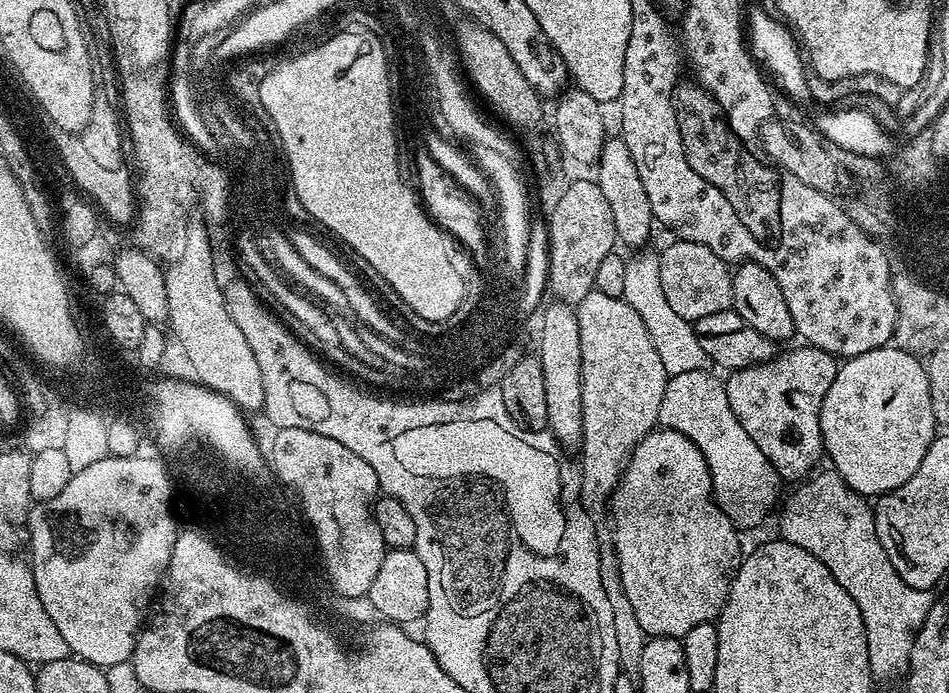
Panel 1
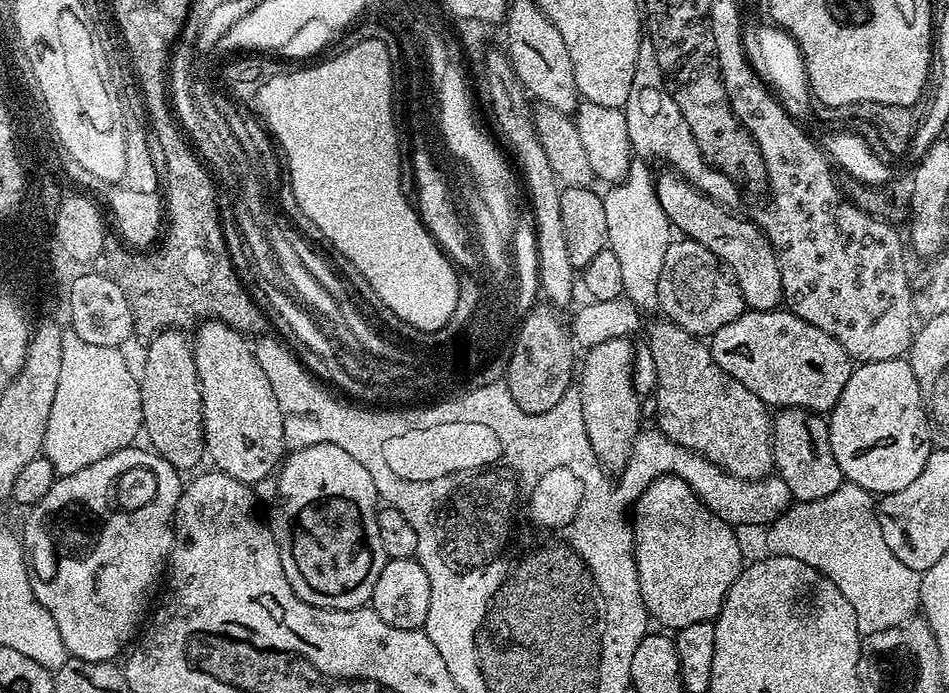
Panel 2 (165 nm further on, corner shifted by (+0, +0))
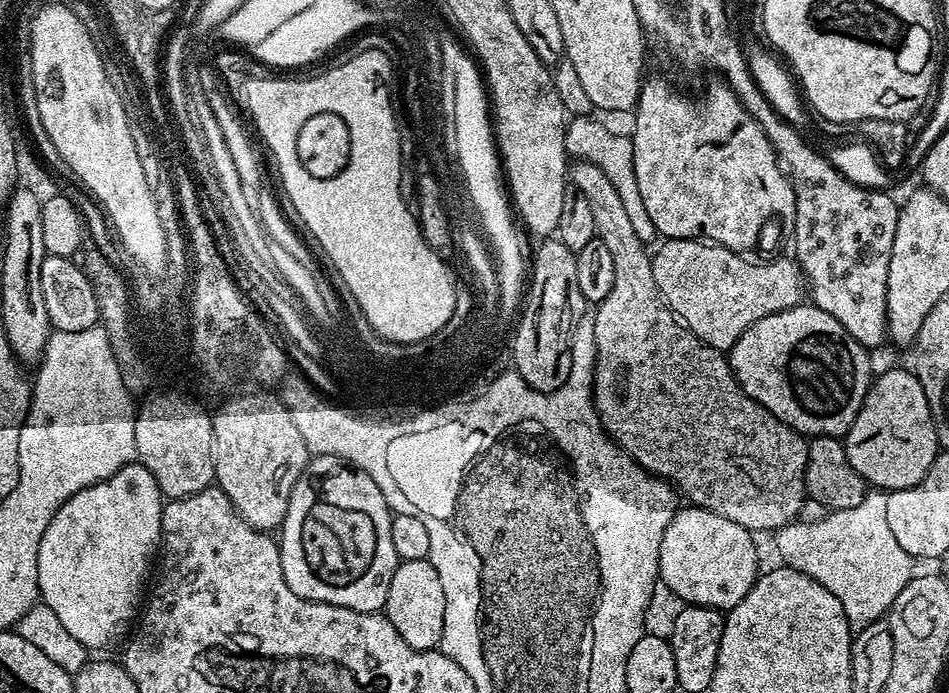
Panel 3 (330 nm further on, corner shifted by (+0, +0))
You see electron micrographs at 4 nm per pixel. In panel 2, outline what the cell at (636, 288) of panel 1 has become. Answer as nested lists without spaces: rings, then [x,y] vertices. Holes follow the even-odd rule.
[[[633,159],[630,170],[618,184],[611,185],[603,193],[606,206],[606,230],[608,231],[607,247],[614,250],[619,264],[622,266],[622,286],[624,296],[641,313],[656,312],[658,308],[658,274],[662,274],[662,261],[666,258],[666,250],[674,239],[674,229],[666,218],[666,210],[662,210],[662,202],[658,202],[658,194],[653,173],[648,173],[649,165],[643,159]]]

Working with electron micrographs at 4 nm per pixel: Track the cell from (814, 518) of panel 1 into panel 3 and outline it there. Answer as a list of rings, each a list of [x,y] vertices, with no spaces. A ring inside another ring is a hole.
[[[872,488],[865,491],[862,502],[858,506],[852,506],[847,510],[829,511],[824,518],[812,522],[803,520],[792,521],[791,524],[782,527],[774,534],[773,540],[779,560],[785,567],[798,570],[826,586],[838,602],[842,602],[842,610],[846,610],[848,625],[853,630],[859,630],[870,626],[878,618],[886,614],[888,607],[902,594],[902,590],[912,580],[914,575],[914,558],[898,546],[898,542],[886,522],[886,498],[888,492],[883,489]]]

